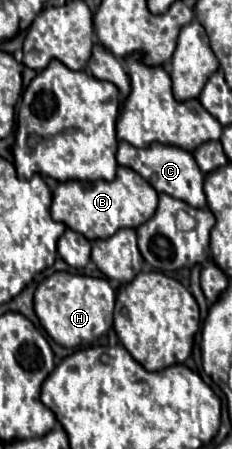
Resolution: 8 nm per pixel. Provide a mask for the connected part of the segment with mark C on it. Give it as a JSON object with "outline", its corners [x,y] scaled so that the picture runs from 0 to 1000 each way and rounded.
{"outline":[[[522,316],[513,334],[504,334],[504,361],[522,370],[547,370],[547,374],[582,379],[591,388],[608,388],[668,419],[668,428],[703,428],[703,432],[728,432],[746,441],[797,445],[832,463],[884,463],[892,459],[884,428],[875,428],[884,392],[849,374],[849,361],[832,356],[832,347],[806,334],[780,334],[763,325],[677,321],[677,316],[625,334],[599,334],[547,316]]]}

